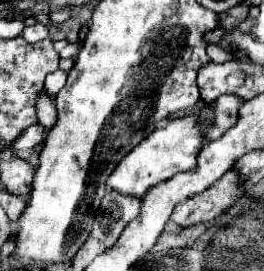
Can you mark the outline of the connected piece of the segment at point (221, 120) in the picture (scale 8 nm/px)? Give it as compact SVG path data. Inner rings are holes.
M221 95L215 105L211 107L213 125L207 129L207 141L219 139L227 129L231 129L237 123L237 113L241 107L241 97L235 95Z

